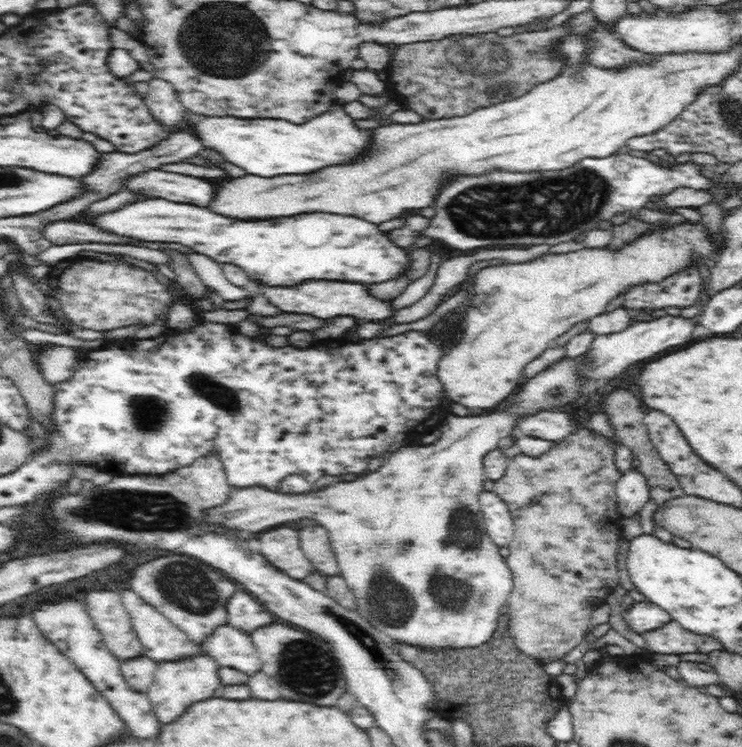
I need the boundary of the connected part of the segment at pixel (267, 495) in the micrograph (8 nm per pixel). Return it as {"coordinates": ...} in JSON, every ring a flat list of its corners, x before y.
{"coordinates":[[584,355,576,358,564,357,555,364,552,364,548,369,530,378,528,384,524,386,524,390,520,390,522,394,516,391,514,393,514,400,503,403,501,405,502,408,496,410,494,414,488,414,488,416,472,416,472,418,458,418,458,416,448,416,446,418,445,416,438,426,442,435,435,443,421,445,418,440,410,441,408,442,408,446,392,452,378,470,372,471,363,477,358,476,355,480,334,483,320,490,309,491,304,494,278,493,272,490,266,490,261,486,233,487,224,504,206,509,203,512,201,522,205,526,211,526,211,528,228,528,228,530,244,530,244,532,264,532,264,530,268,530,268,528,272,528,276,524,284,524,288,520,314,520,327,530,340,575,345,580,348,589,355,596,358,614,362,618,365,618,370,623,370,626,388,635,391,640,396,640,400,644,408,644,408,646,420,646,424,650,446,650,446,648,462,650,462,648,476,648,482,642,486,642,486,638,490,638,492,632,497,628,498,617,501,615,499,609,506,604,506,600,514,587,512,572,510,572,505,558,500,554,499,546,494,544,488,534,486,534,486,524,480,509,479,494,483,491,482,485,486,479,483,471,484,457,491,450,498,449,499,441,503,438,515,435,513,424,520,415,535,413,542,409,556,410,559,406,572,403,577,399,582,393,582,387,586,384,578,383,575,379,575,367,580,366,582,358,584,358]]}

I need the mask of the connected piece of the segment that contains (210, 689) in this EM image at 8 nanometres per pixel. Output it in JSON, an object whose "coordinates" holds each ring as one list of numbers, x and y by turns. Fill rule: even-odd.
{"coordinates":[[207,654,178,662,157,663,153,683,149,686,146,695,160,726,176,721,190,706,214,698,214,692,222,687,217,679,217,669,215,660]]}

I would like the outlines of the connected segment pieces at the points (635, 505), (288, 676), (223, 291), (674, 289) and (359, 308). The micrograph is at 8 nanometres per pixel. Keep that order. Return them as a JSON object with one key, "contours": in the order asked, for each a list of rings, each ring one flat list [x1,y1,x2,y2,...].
{"contours":[[[632,468,620,477,616,485,617,512,623,518,632,518,642,512,651,499,649,486,638,469]],[[270,624,264,628,255,630,250,634,255,650,262,660,262,671,266,676,274,679,281,690,281,698,288,702,304,702,314,706,334,706,338,698,346,694,346,677,342,672,335,656,333,648,328,641,320,639,314,633,284,624]],[[179,252,196,271,196,274,202,279,202,282,212,292,216,292,225,302,242,302,248,300,252,294,242,286,235,286,231,284,222,268,220,263,216,262,213,258,200,254,199,252]],[[698,270,668,278,658,286,636,286,625,294,622,308,655,315,658,310,668,308,690,308,700,300,702,284]],[[310,279,310,280,303,280,300,281,298,284,293,284,292,286,284,286,284,285,268,285,268,283,264,282,257,282,257,280,253,280,256,283,258,283,258,290,260,290,260,293,264,294,266,296,268,302,272,303,280,312,287,313,287,314,308,314,308,316,314,316,314,318,318,318,318,320,332,320,332,318,342,318,342,316,350,316,350,319,354,319,355,326,364,326,366,324,372,324,372,325,378,325,378,326,388,326,388,328,393,328,393,326,398,325,398,322,395,322,395,319,397,318,397,315,399,314,399,311,394,308,394,298,390,298,390,300,384,300,384,298,378,298,378,296,374,296,372,292,370,292,370,286,368,283,363,282,350,282,350,281,337,281,337,280,330,280,330,279]]]}

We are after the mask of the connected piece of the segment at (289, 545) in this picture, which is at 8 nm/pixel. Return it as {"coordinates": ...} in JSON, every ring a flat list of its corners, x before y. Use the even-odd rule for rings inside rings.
{"coordinates":[[278,528,278,530,264,532,256,540,250,540,248,548,252,550,252,553,261,554,276,570,280,570,293,580,302,581,316,569,303,553,298,533,292,528]]}

